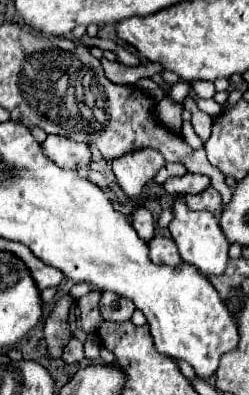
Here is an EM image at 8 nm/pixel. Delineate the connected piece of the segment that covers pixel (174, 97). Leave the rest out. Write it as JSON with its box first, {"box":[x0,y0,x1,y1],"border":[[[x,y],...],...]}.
{"box":[168,82,190,104],"border":[[[180,82],[180,84],[174,84],[174,86],[172,86],[172,90],[170,90],[168,98],[170,98],[172,102],[176,102],[176,104],[182,104],[182,102],[184,102],[184,98],[188,96],[188,92],[190,92],[190,86]]]}

